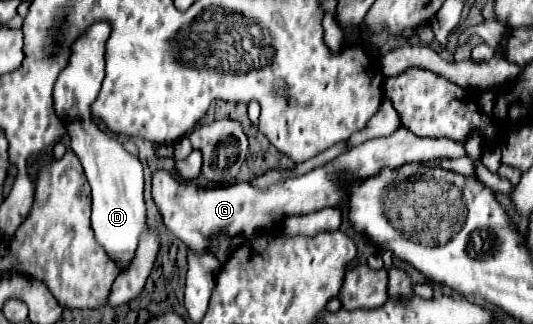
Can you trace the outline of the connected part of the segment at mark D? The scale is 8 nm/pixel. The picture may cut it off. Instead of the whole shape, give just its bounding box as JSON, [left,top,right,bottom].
[53,22,147,268]

